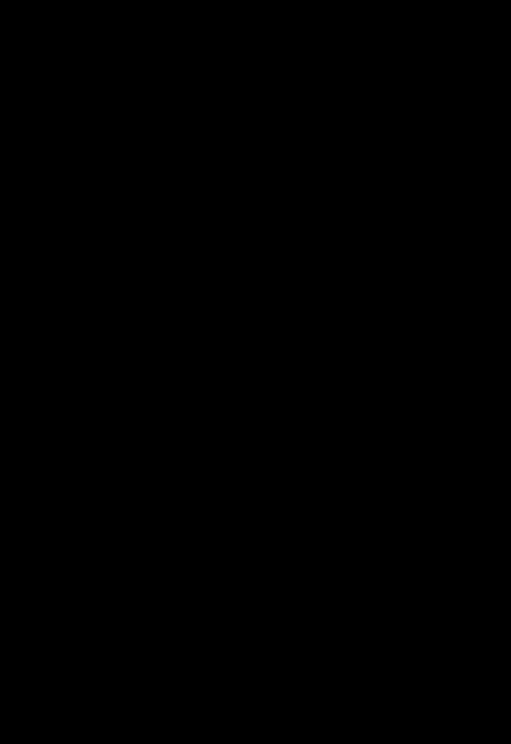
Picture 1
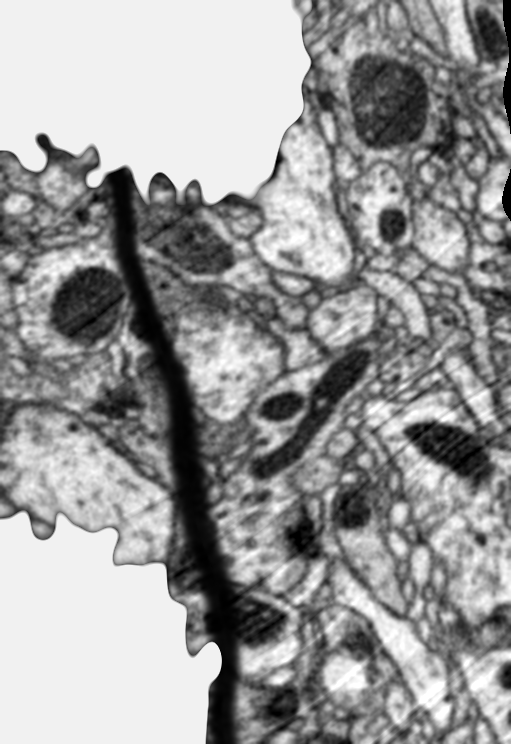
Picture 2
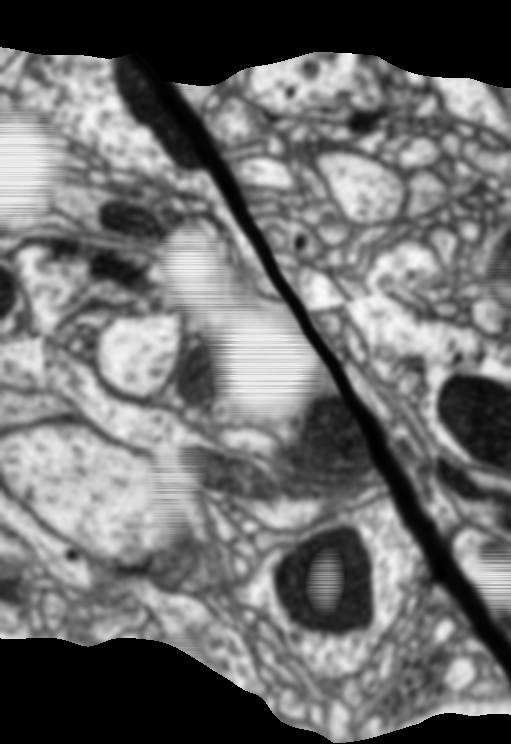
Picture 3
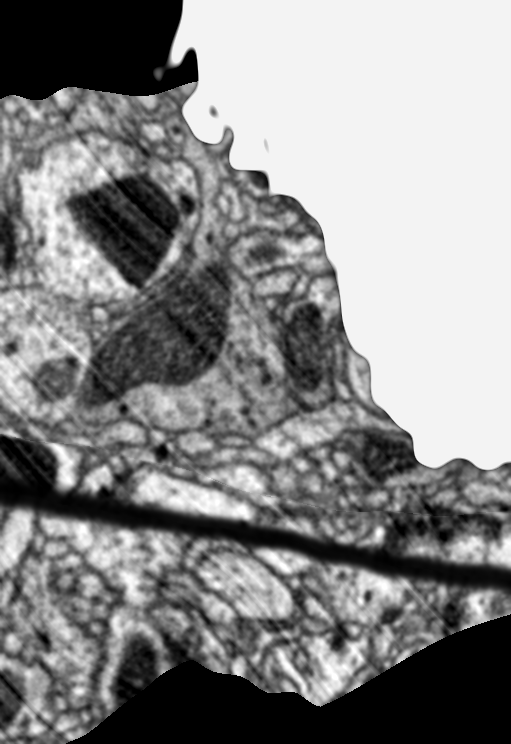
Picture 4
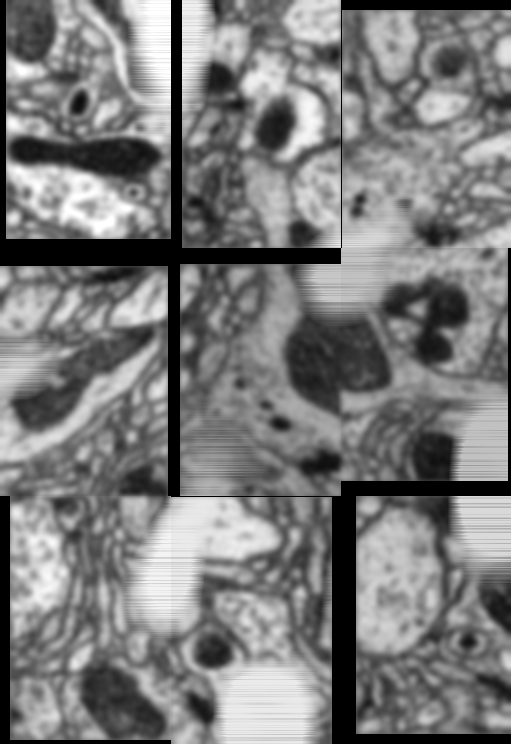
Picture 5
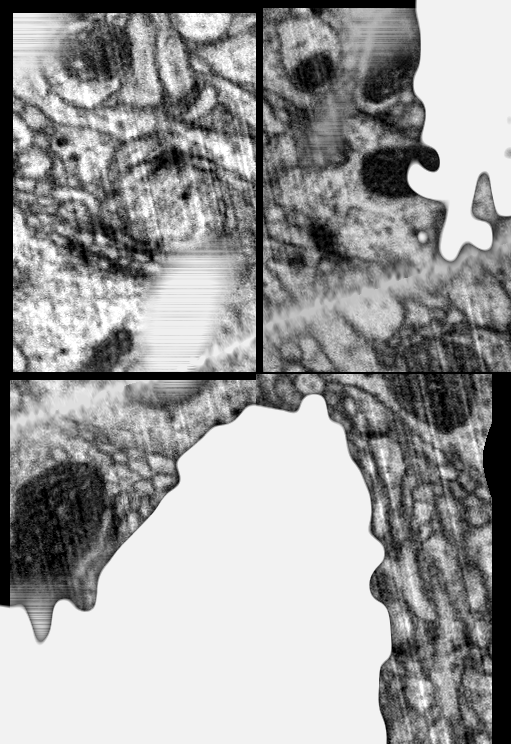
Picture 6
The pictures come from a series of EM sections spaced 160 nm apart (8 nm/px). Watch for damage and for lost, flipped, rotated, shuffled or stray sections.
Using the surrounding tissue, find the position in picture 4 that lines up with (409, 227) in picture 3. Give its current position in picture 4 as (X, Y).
(163, 562)

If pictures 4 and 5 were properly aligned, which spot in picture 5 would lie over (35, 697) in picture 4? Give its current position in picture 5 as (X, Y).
(11, 55)

